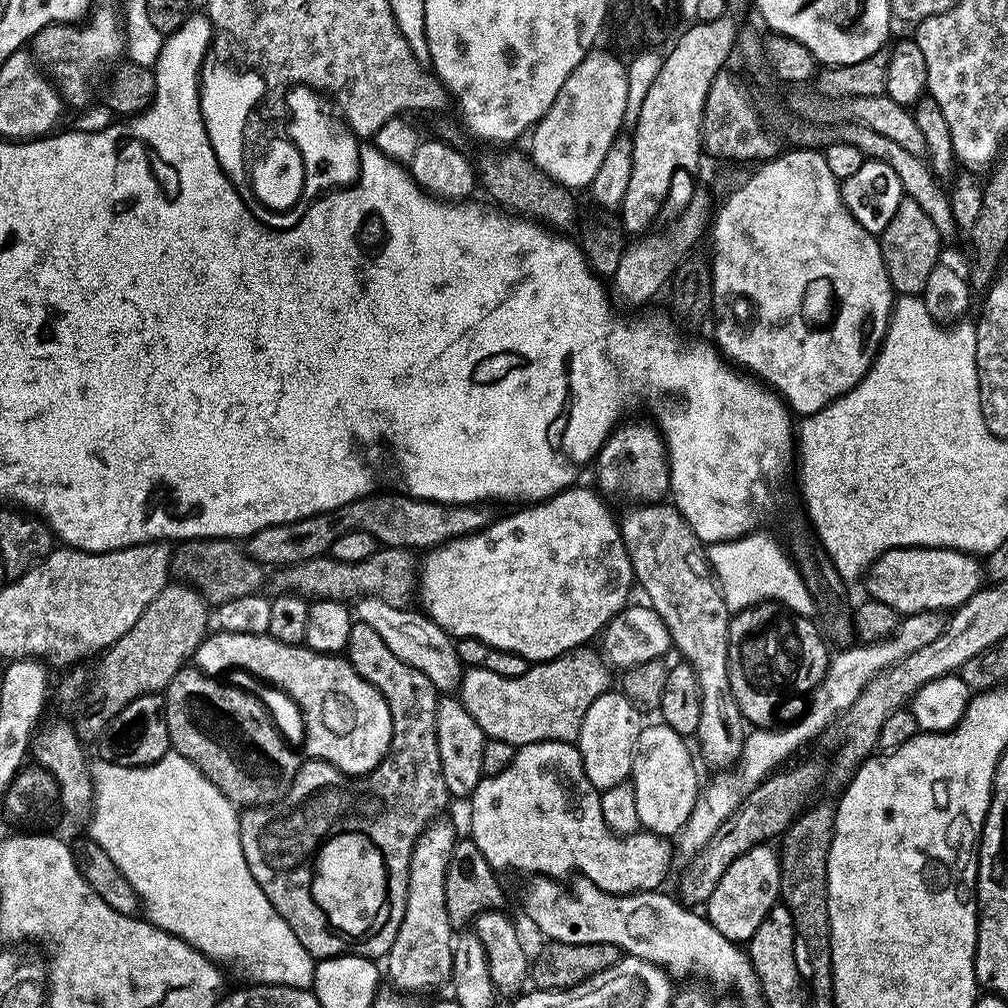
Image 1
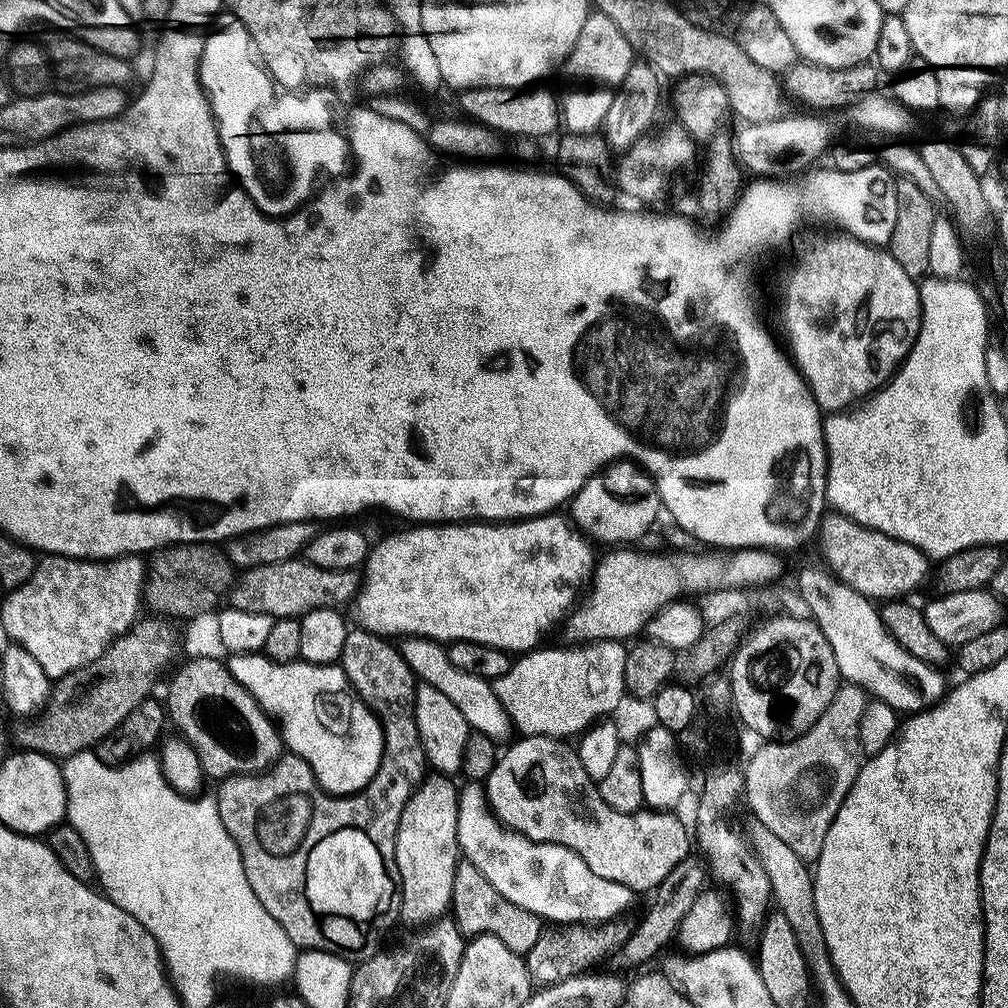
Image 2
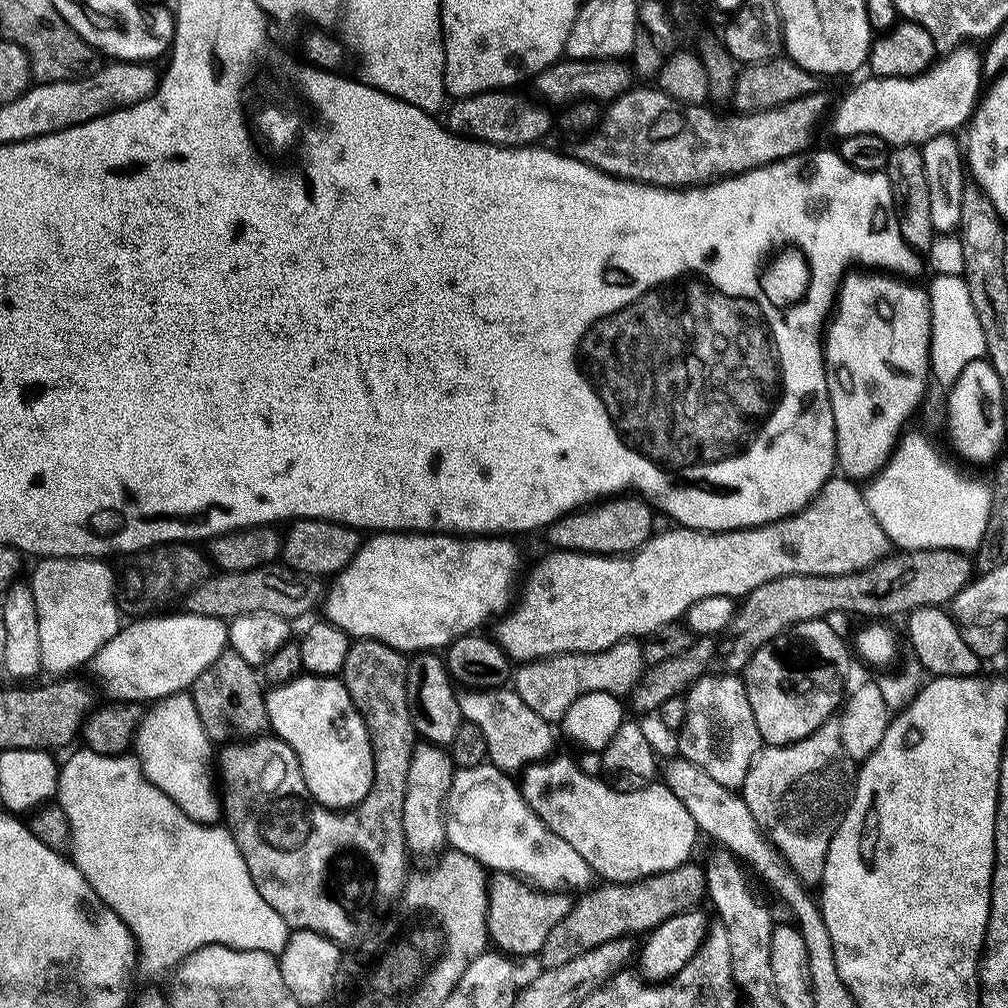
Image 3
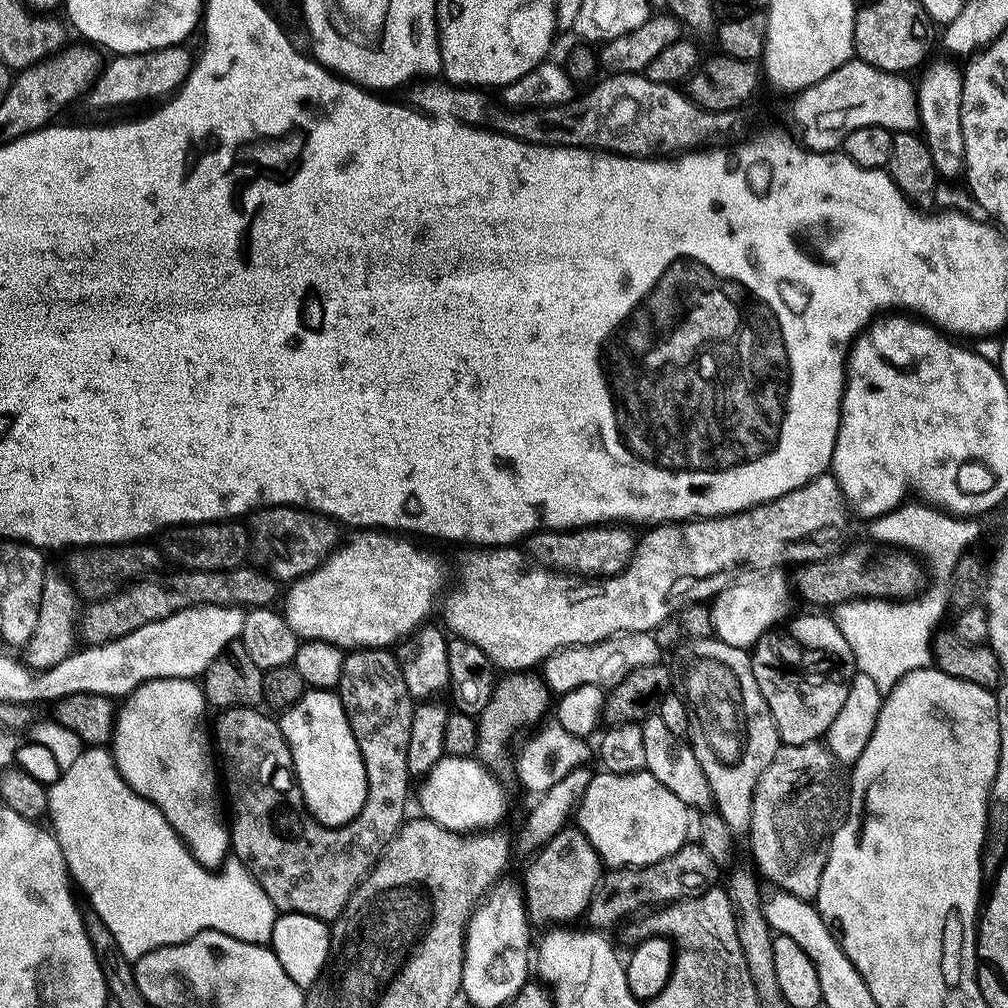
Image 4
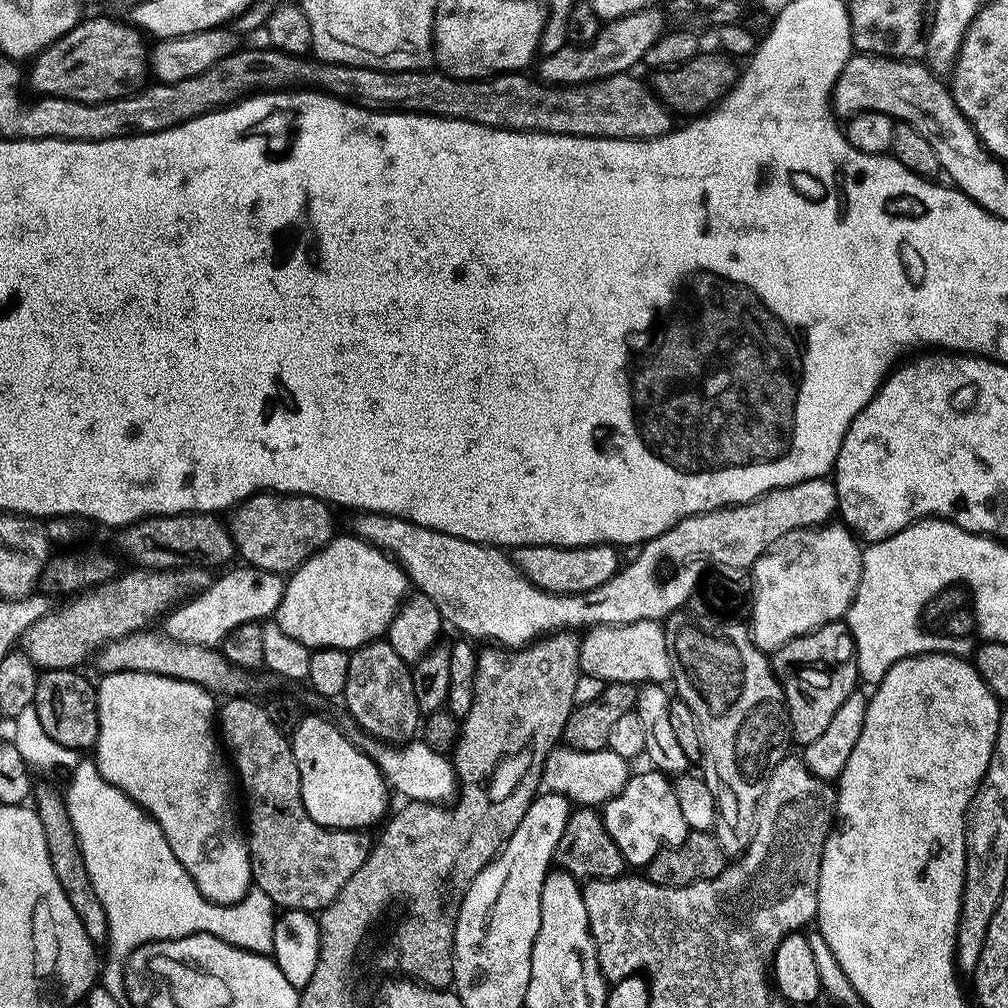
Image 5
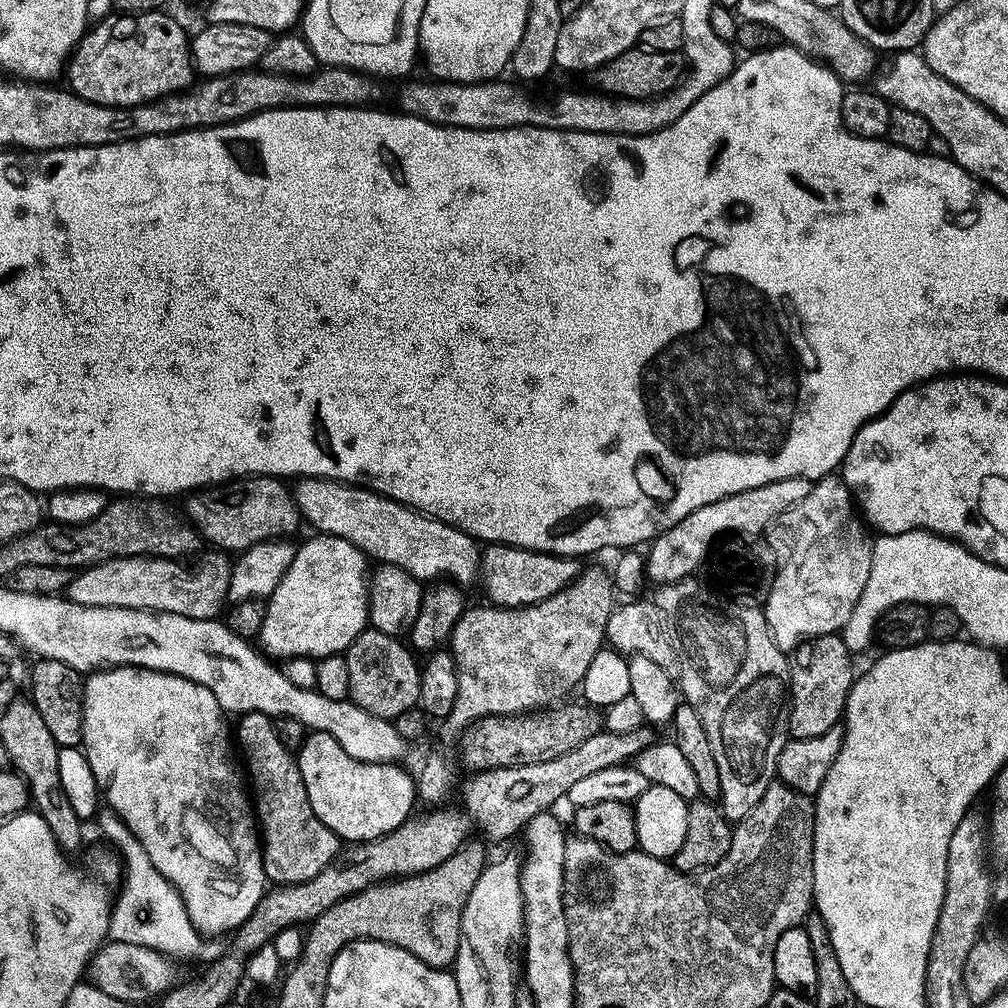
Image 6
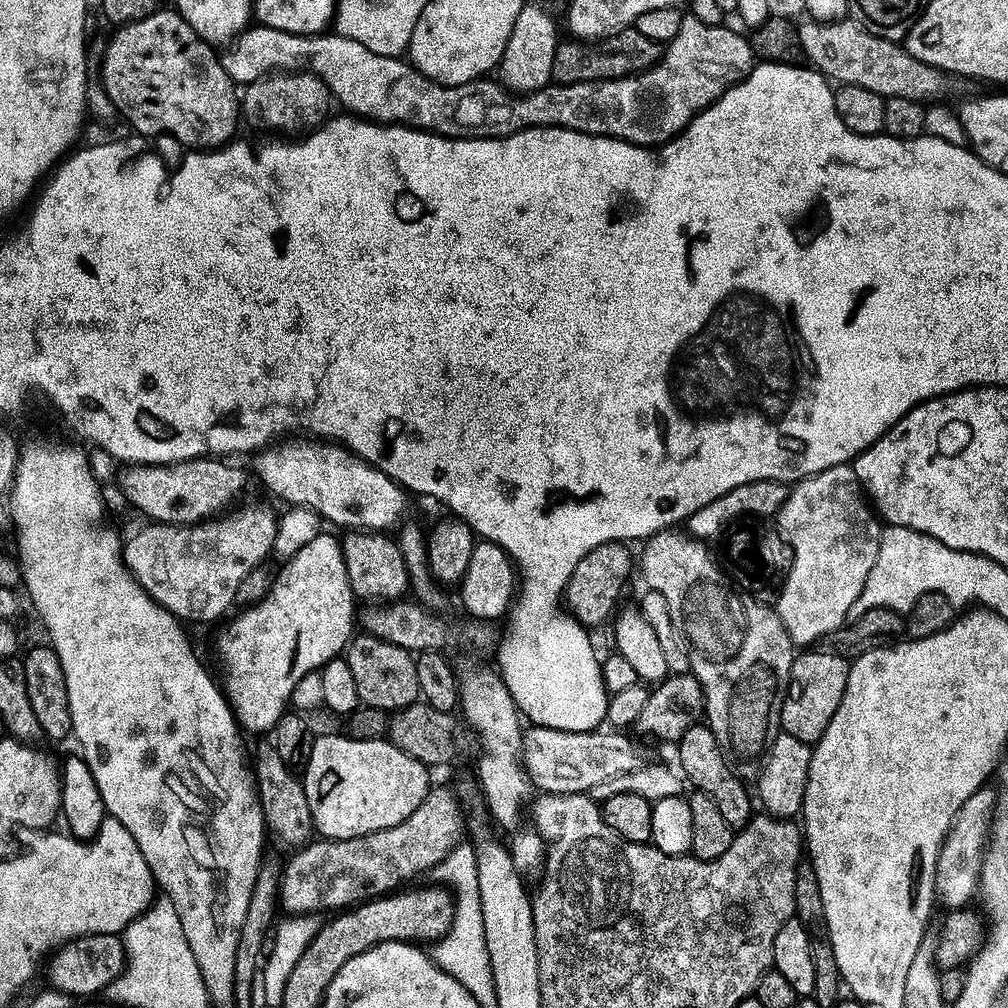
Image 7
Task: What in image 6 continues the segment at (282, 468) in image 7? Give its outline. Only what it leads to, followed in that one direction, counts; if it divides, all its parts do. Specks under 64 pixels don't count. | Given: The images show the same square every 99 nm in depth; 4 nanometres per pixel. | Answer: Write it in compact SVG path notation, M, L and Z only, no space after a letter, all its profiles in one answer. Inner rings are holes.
M300 480L297 485L294 495L301 517L307 523L309 520L317 533L342 538L363 552L369 561L398 566L421 582L451 582L457 586L477 583L482 548L462 530L355 484Z

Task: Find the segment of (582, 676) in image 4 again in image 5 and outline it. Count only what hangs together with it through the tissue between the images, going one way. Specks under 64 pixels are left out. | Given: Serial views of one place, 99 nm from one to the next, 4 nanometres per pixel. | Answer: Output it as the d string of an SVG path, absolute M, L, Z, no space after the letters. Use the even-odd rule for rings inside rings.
M646 620L591 629L580 642L580 671L585 676L603 680L605 685L667 685L672 680L672 655L668 649L665 625Z

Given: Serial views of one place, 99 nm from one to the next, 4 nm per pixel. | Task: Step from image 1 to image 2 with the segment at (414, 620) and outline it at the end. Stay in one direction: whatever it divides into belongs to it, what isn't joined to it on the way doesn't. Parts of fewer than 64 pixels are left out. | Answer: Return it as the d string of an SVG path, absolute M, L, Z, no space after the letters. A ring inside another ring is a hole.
M410 636L401 639L398 644L402 658L406 658L406 666L414 670L417 681L420 684L434 686L434 690L442 690L458 710L462 710L466 722L470 722L473 733L481 732L486 737L503 742L508 735L513 735L514 725L512 719L508 717L508 712L502 706L498 698L493 681L474 678L474 674L465 674L458 670L454 662L450 662L448 648L441 644L439 640L427 640L421 636Z

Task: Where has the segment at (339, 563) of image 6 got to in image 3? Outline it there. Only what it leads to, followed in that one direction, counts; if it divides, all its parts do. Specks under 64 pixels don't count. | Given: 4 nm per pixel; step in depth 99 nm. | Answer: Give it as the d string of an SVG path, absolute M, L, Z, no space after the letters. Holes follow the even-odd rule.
M376 534L371 537L372 541L365 543L358 555L354 558L354 562L350 562L350 566L345 572L340 573L339 576L335 577L334 583L336 584L333 588L330 588L330 591L327 593L326 599L322 604L322 612L325 612L327 623L332 624L335 628L341 628L347 636L351 636L356 640L377 640L378 642L382 642L386 646L390 646L394 650L398 650L399 652L405 654L428 654L433 650L444 650L447 649L448 645L452 643L453 640L457 640L458 638L462 638L463 636L471 636L473 634L479 633L481 631L480 628L483 626L487 620L495 621L497 618L503 617L505 613L509 611L513 607L514 604L514 593L518 588L518 580L516 584L516 575L520 572L520 548L515 543L517 542L512 538L461 538L455 534Z

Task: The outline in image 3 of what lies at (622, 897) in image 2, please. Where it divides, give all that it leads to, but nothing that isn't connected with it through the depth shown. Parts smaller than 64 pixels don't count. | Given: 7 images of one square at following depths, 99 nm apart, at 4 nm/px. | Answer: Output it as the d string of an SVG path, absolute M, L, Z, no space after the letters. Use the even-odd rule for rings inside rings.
M491 762L474 769L461 768L453 778L447 803L447 843L455 851L474 858L493 873L508 872L543 892L558 892L564 889L580 894L593 887L594 873L592 867L584 861L582 854L570 846L558 834L554 834L540 817L524 803L521 789L511 775L500 771Z

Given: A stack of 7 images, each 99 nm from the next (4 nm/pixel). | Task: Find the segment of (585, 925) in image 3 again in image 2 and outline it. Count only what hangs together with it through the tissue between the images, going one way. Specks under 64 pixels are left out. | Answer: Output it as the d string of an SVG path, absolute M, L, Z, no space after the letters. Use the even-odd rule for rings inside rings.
M613 922L599 926L552 926L544 930L534 948L527 954L528 969L533 985L543 990L553 988L575 976L591 973L603 960L617 955L628 941L629 933L620 932L621 925Z

